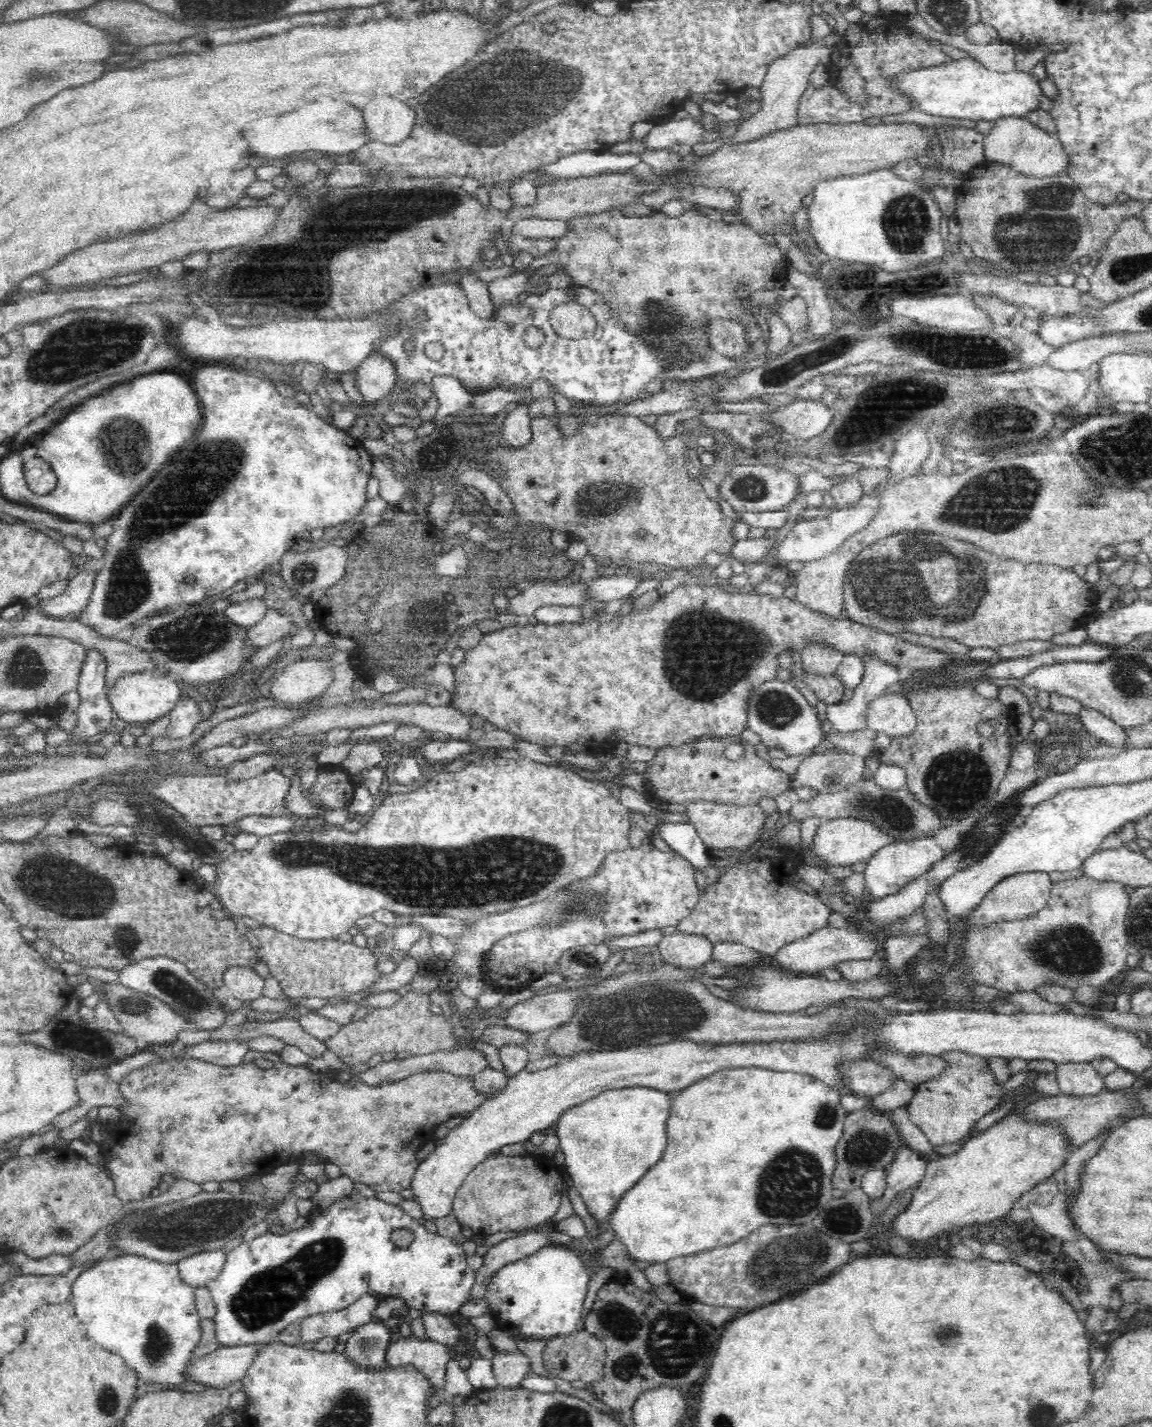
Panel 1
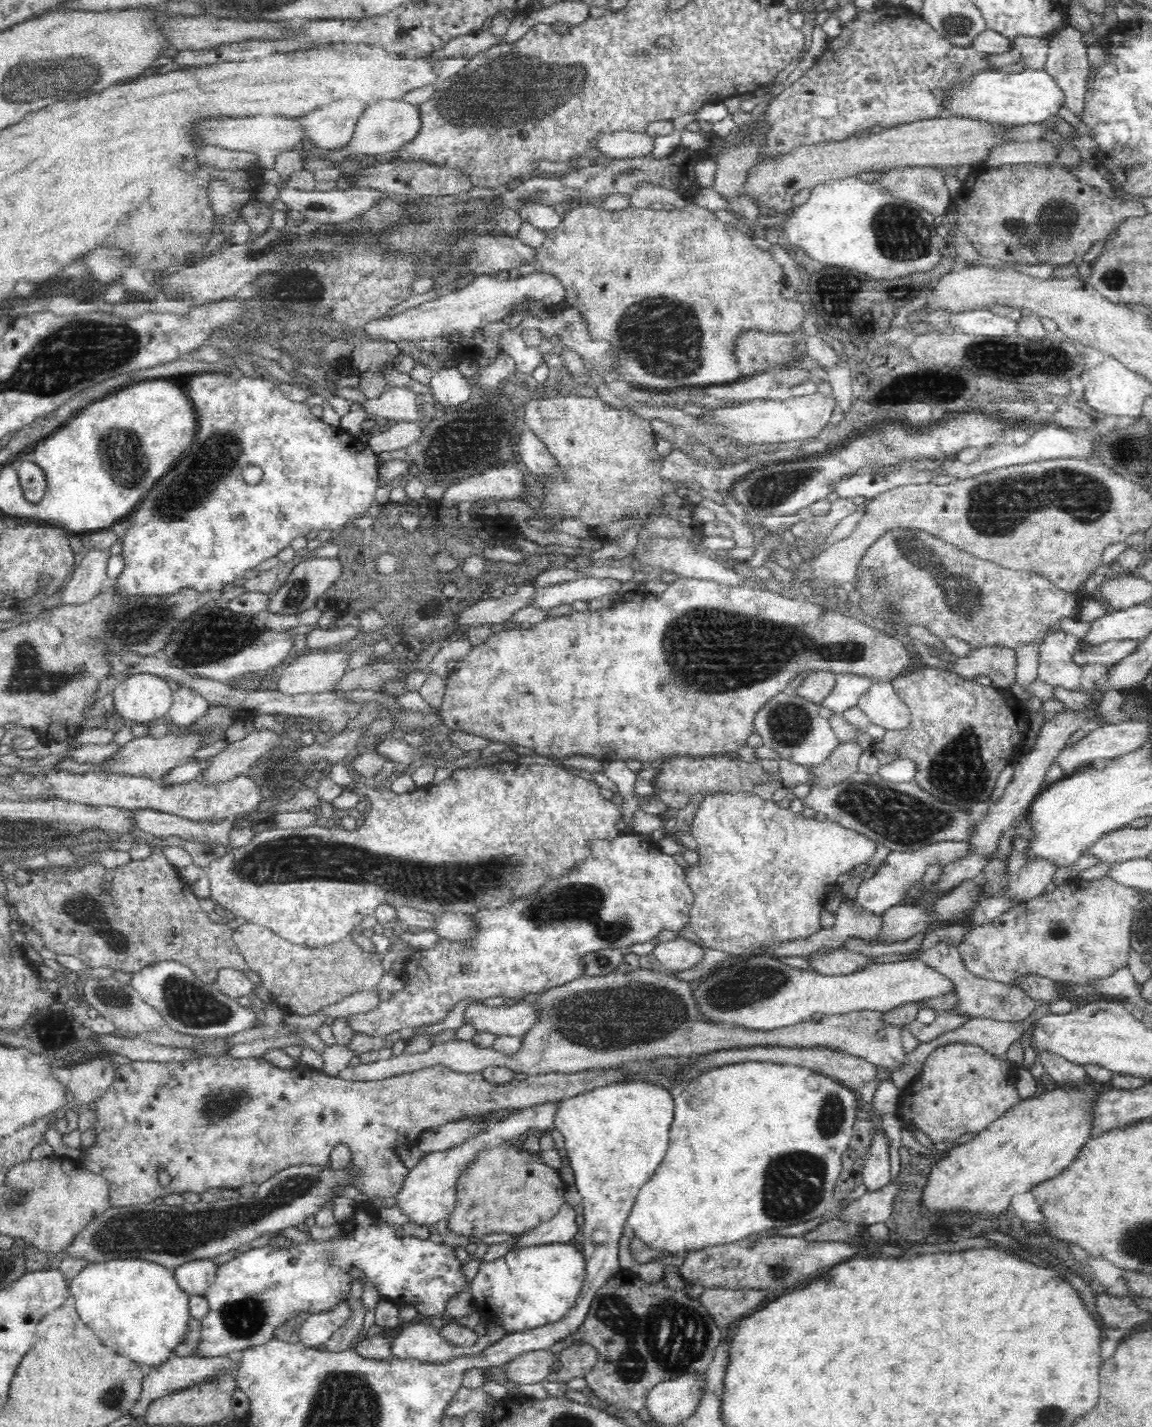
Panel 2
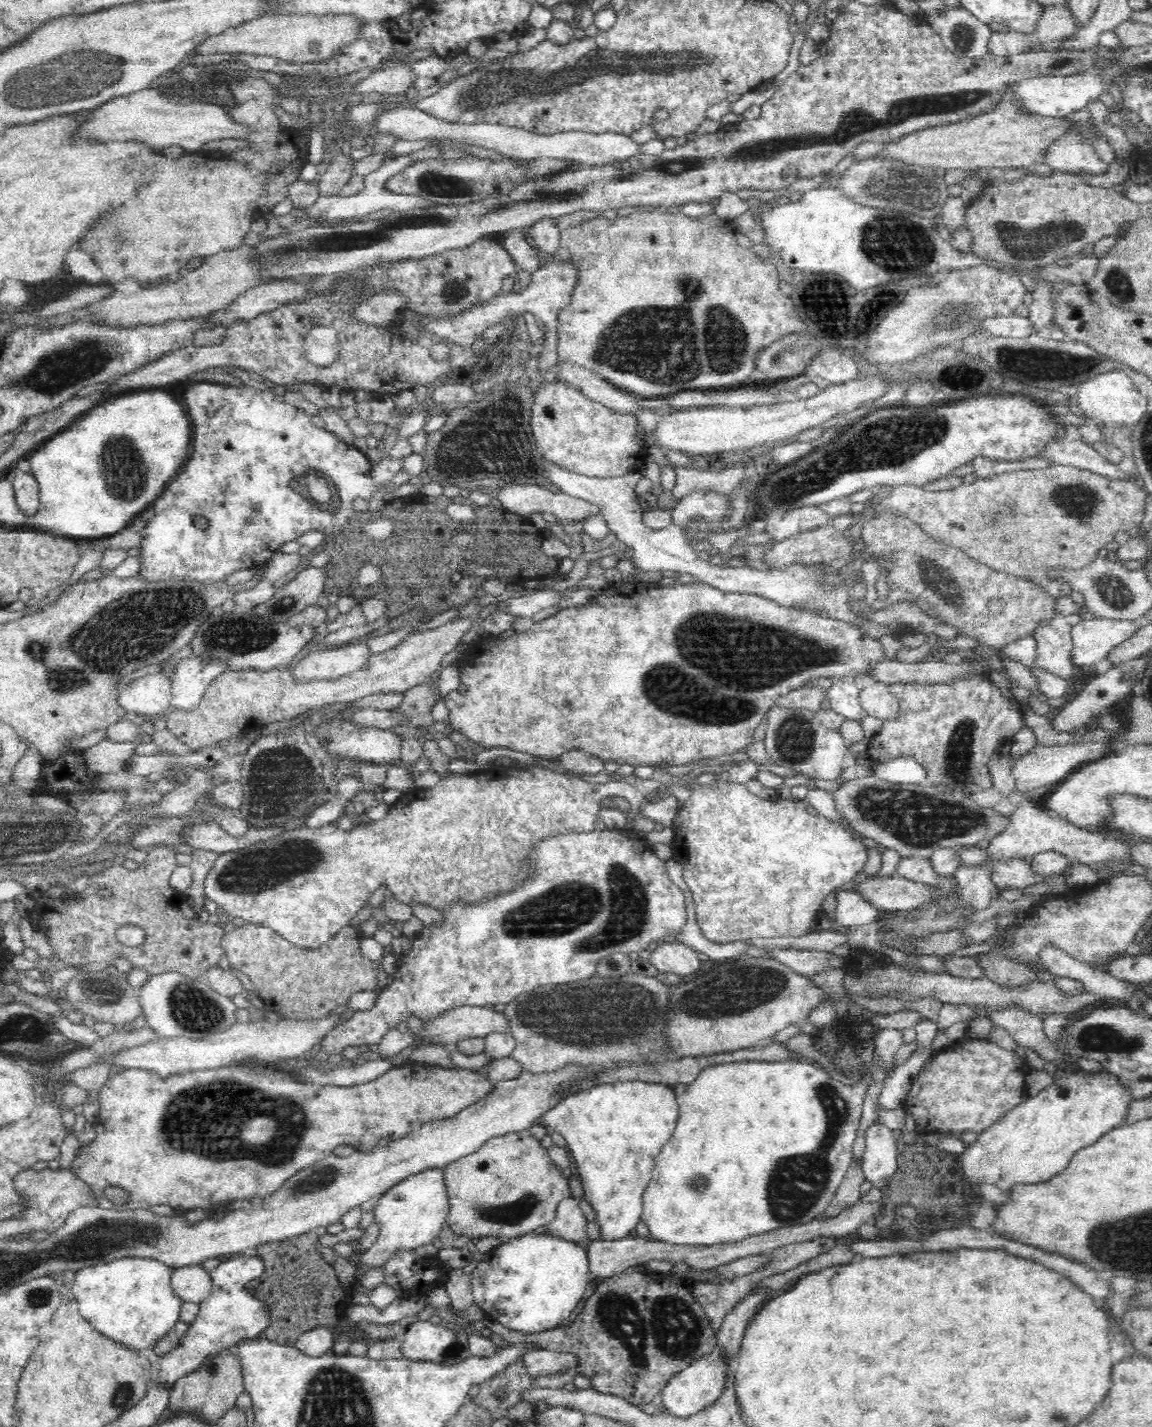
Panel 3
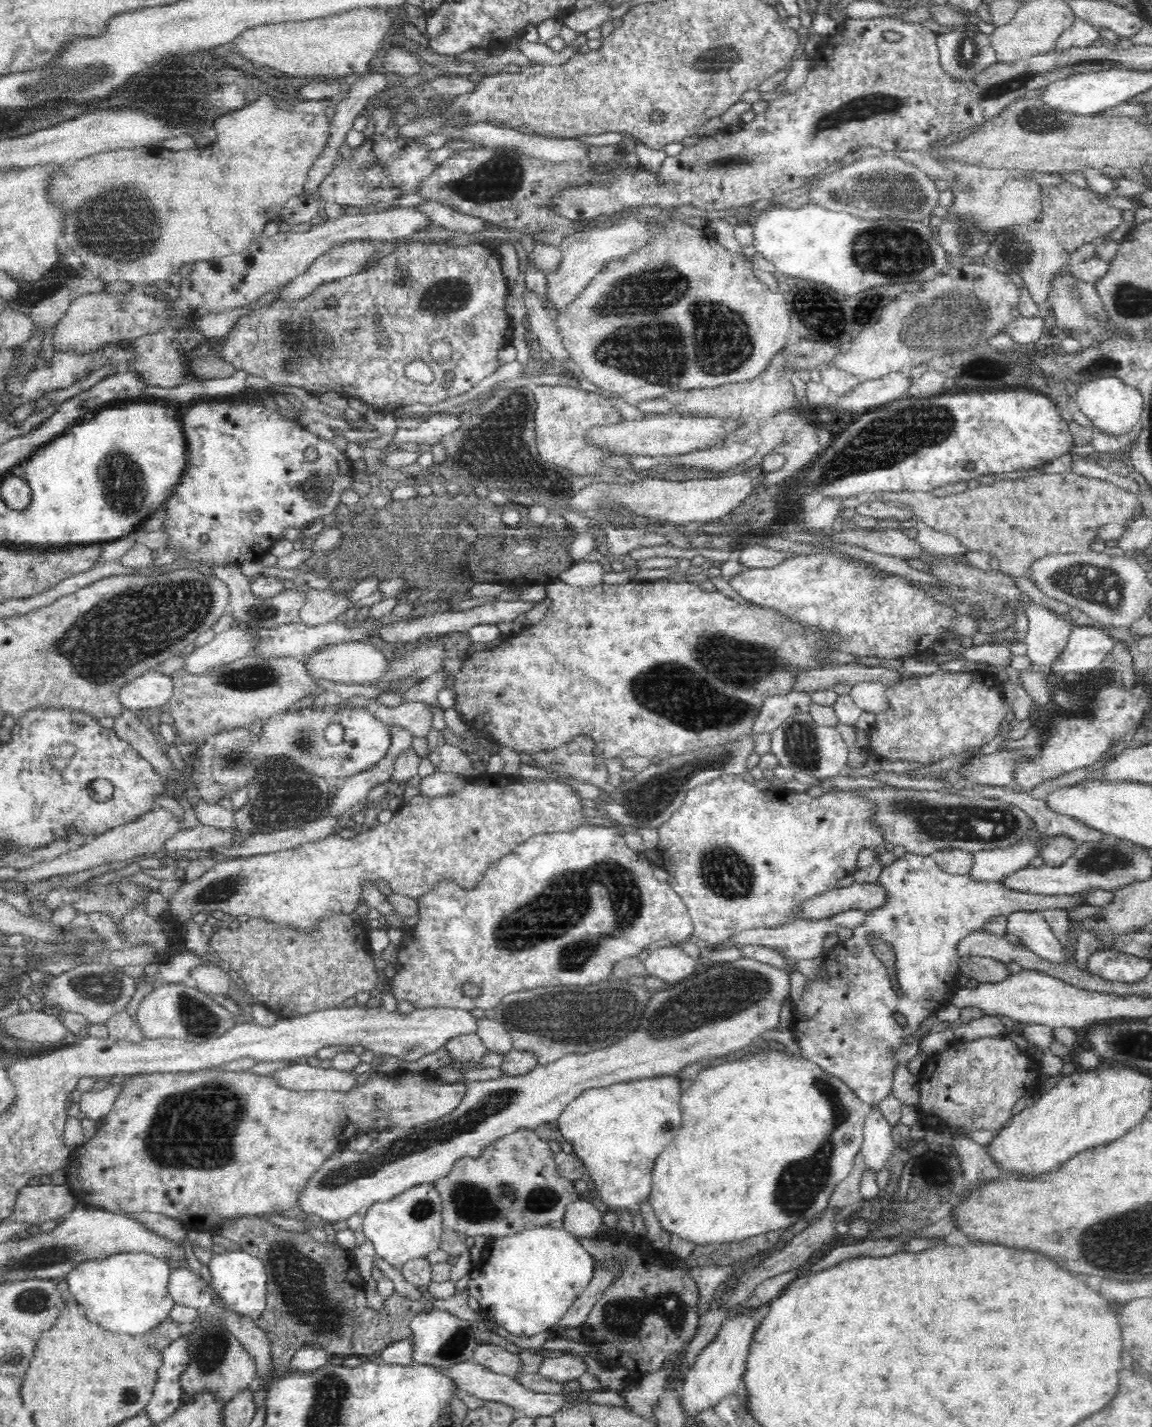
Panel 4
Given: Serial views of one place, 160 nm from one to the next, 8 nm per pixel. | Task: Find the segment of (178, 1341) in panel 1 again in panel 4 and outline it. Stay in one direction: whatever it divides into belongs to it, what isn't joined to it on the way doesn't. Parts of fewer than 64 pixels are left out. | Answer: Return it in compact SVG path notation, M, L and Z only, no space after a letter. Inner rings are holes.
M118 1252L84 1260L65 1277L72 1300L86 1308L88 1320L126 1334L143 1334L168 1319L174 1301L167 1287L174 1269L148 1252Z

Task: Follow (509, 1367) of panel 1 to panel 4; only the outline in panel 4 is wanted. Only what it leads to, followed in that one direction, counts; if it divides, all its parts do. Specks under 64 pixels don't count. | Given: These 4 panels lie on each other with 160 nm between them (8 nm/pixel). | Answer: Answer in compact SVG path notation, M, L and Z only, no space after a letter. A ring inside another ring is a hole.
M564 1353L562 1356L547 1358L539 1368L539 1373L547 1379L566 1384L570 1380L578 1380L582 1374L596 1369L594 1363L587 1358Z

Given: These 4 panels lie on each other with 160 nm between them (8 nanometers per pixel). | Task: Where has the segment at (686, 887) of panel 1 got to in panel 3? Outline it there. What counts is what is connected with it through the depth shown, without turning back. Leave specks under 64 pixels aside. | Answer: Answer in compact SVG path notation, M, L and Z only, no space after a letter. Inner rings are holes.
M602 826L595 828L590 832L578 833L562 833L554 836L546 836L538 842L532 844L530 852L524 856L522 866L517 874L522 874L526 870L524 880L520 882L520 886L516 886L514 890L504 890L492 898L486 900L476 900L476 902L467 902L466 900L456 900L450 902L446 906L436 910L440 911L440 921L432 922L432 924L424 924L419 932L420 936L412 937L412 947L408 954L402 955L397 961L397 972L393 982L385 985L382 990L377 992L378 998L375 1005L365 1011L351 1012L352 1020L346 1022L344 1026L340 1026L332 1034L320 1043L320 1052L324 1055L332 1056L341 1053L348 1047L359 1047L362 1044L377 1043L383 1036L384 1032L390 1027L395 1027L399 1022L405 1022L406 1016L416 1015L422 1019L428 1019L438 1015L438 1012L444 1012L448 1008L456 1006L468 1005L473 1007L484 1007L488 1004L505 1004L512 1002L518 995L523 992L532 991L536 987L543 987L546 984L564 984L571 983L580 979L591 979L597 975L597 968L600 959L607 956L620 954L632 954L632 952L640 952L642 950L651 949L657 944L662 943L664 938L668 936L678 936L683 931L686 924L686 904L684 903L684 893L680 888L671 882L665 870L665 862L656 856L651 850L651 846L643 837L642 831L636 831L633 827L624 827L618 829L607 829Z

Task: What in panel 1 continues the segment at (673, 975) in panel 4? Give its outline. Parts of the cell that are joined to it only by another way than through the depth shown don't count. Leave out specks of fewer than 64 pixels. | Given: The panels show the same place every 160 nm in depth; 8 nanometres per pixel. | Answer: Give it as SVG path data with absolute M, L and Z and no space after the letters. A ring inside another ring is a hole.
M682 932L663 936L657 944L662 964L691 970L710 961L712 946L700 936Z

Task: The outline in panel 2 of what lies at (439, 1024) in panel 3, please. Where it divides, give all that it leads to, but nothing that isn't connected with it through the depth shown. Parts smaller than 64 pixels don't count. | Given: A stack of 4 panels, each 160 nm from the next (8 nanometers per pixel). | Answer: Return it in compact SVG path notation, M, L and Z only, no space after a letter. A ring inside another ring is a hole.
M528 1000L516 1005L500 1005L490 1007L482 1002L471 1003L466 1006L463 1026L472 1026L476 1034L470 1040L472 1045L485 1049L491 1046L496 1036L517 1036L532 1026L539 1012L535 1010Z

